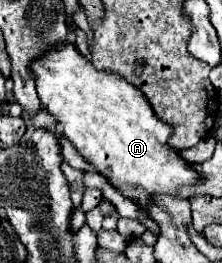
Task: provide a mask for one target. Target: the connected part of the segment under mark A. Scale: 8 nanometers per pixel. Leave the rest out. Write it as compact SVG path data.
M71 43L51 49L31 71L43 107L57 117L63 135L95 171L139 207L149 207L153 195L179 197L183 187L205 179L169 145L173 127L157 117L145 95L119 75L97 71Z

